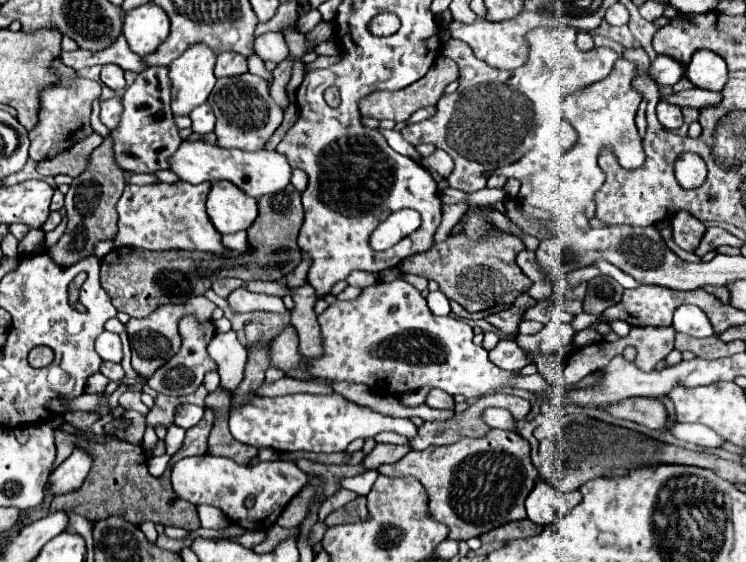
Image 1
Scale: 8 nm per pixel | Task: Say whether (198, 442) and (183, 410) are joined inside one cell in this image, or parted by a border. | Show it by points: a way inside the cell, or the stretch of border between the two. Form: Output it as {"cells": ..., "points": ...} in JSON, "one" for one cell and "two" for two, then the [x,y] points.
{"cells":"two","points":[[184,431],[191,429],[192,427],[194,427],[194,425],[197,425],[203,419],[205,408]]}

